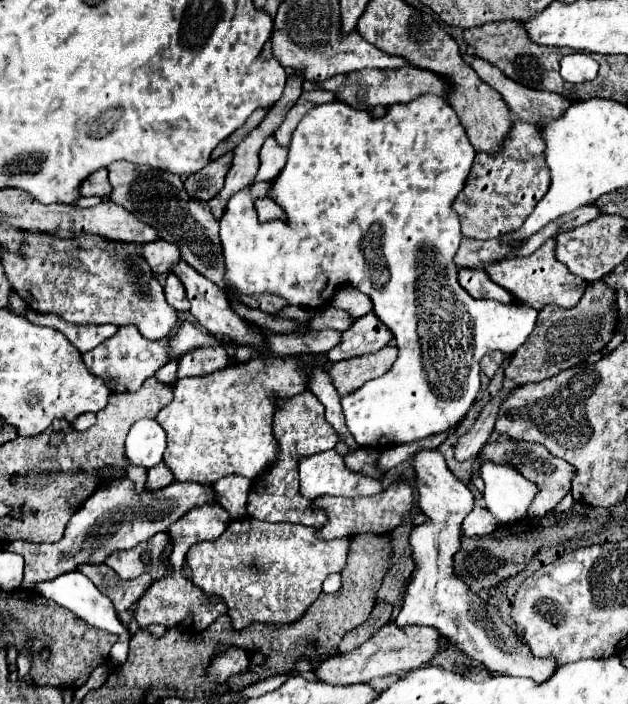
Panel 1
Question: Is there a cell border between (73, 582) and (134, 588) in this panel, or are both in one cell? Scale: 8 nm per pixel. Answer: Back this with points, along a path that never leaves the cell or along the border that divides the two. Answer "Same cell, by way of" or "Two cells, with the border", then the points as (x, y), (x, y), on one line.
Two cells, with the border (78, 570), (86, 575), (104, 595), (110, 598), (118, 614)

